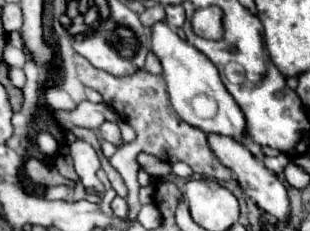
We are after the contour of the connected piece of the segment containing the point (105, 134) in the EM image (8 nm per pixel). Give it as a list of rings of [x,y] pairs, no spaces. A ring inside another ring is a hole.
[[[104,121],[104,125],[100,125],[100,137],[114,143],[114,145],[120,145],[122,139],[120,139],[120,127],[112,121]]]

